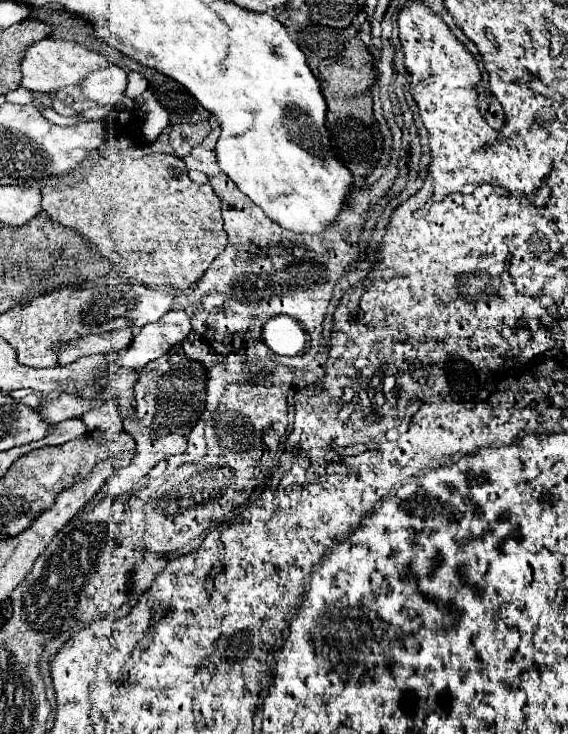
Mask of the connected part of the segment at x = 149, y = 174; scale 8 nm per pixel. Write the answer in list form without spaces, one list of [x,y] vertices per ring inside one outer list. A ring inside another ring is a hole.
[[[113,152],[109,156],[93,154],[91,168],[83,172],[83,180],[75,186],[43,190],[43,210],[49,212],[53,222],[69,226],[83,234],[87,240],[97,246],[97,250],[109,258],[115,266],[113,276],[131,278],[145,284],[189,288],[195,280],[203,276],[209,264],[221,254],[227,246],[227,232],[223,230],[221,202],[213,192],[211,184],[195,184],[187,176],[187,168],[181,158],[169,154],[145,154],[141,158],[131,158],[125,152]],[[175,166],[181,170],[179,178],[169,174],[169,168]]]

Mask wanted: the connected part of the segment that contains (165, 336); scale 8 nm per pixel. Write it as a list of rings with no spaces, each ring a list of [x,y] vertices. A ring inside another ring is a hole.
[[[169,310],[161,320],[147,324],[133,338],[127,350],[113,354],[119,364],[143,368],[151,360],[167,354],[191,332],[191,318],[183,310]]]

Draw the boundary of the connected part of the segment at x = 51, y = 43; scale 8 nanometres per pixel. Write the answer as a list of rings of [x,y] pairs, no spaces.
[[[45,38],[37,44],[33,44],[31,48],[27,48],[23,64],[21,64],[21,86],[33,90],[33,92],[55,92],[73,84],[81,84],[81,80],[85,80],[85,76],[89,72],[97,72],[109,66],[109,60],[99,54],[93,52],[89,48],[85,48],[83,44],[77,42],[67,42],[67,40],[53,40],[53,38]]]

